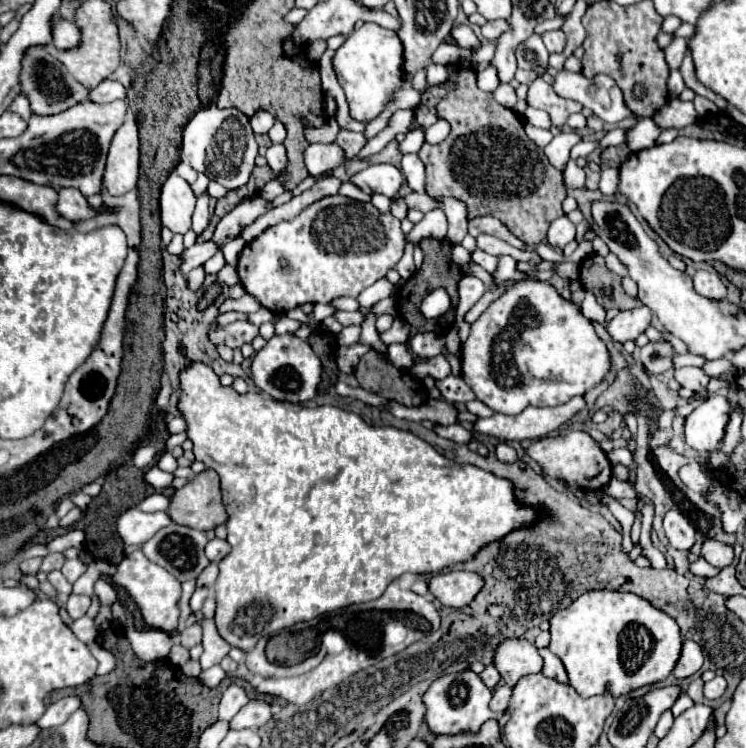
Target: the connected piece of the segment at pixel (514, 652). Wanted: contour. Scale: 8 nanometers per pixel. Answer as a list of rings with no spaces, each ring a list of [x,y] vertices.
[[[507,639],[495,649],[495,667],[513,687],[521,677],[541,671],[541,655],[527,639]]]

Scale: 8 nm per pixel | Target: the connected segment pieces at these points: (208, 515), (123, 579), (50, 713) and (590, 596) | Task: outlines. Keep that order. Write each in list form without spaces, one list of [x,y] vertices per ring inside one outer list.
[[[207,469],[189,481],[183,489],[177,489],[171,499],[169,515],[175,523],[199,531],[209,531],[227,523],[227,511],[223,507],[219,489],[219,475],[213,469]]]
[[[133,551],[133,553],[125,555],[125,559],[117,565],[117,573],[113,575],[113,581],[127,589],[127,593],[133,597],[133,601],[141,609],[143,619],[145,619],[147,625],[151,625],[155,629],[163,629],[167,633],[177,629],[179,599],[181,599],[181,581],[177,577],[169,575],[169,571],[165,571],[157,563],[149,561],[143,555],[143,551]]]
[[[65,697],[65,699],[59,699],[59,701],[55,701],[53,705],[49,705],[47,707],[47,711],[45,711],[45,715],[37,721],[37,725],[41,727],[41,729],[49,729],[49,727],[57,727],[57,725],[61,725],[61,723],[65,723],[67,721],[67,717],[73,713],[73,711],[77,711],[81,707],[81,699],[79,697]]]
[[[587,591],[551,617],[549,649],[563,661],[571,687],[581,697],[611,693],[615,699],[645,685],[665,681],[681,657],[683,635],[677,621],[647,599],[621,591]]]

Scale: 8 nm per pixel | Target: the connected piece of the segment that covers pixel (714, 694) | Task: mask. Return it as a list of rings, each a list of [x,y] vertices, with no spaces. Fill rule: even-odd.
[[[715,677],[713,681],[705,683],[705,697],[707,699],[721,699],[727,689],[727,681],[723,677]]]

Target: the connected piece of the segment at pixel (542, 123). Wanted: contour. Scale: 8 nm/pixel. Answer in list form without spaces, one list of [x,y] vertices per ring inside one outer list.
[[[527,107],[523,115],[525,115],[527,123],[531,123],[535,127],[541,127],[541,129],[549,129],[551,127],[551,119],[549,119],[547,111],[541,111],[541,109],[535,109],[535,107]]]

